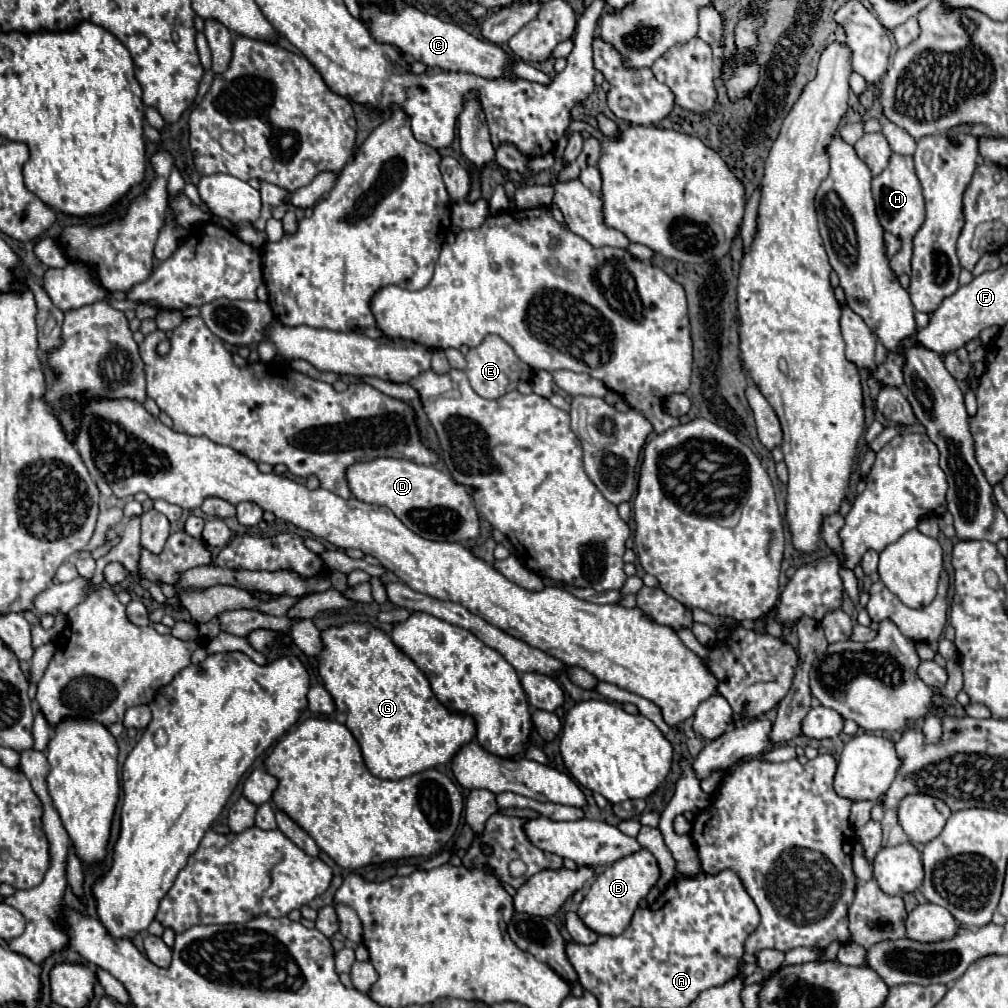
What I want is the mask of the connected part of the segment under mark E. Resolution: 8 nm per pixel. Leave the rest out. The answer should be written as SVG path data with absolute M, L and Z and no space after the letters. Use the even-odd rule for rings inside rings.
M488 335L478 347L472 347L466 355L466 363L466 375L472 389L484 399L500 399L504 393L514 391L520 381L530 381L534 373L526 363L516 357L514 349L498 335Z

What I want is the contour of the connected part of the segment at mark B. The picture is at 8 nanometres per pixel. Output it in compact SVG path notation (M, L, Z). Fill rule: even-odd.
M640 849L640 853L632 853L632 857L624 857L624 861L616 861L616 865L608 865L600 875L596 875L590 891L578 907L578 915L586 927L602 935L620 935L632 919L638 903L650 893L650 889L660 879L660 867L656 857L648 849Z

